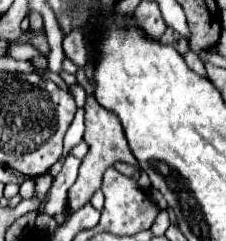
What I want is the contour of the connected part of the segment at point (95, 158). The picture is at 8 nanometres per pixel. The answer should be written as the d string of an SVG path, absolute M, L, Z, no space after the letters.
M90 94L90 96L86 98L84 110L86 110L86 132L84 132L84 140L88 142L90 152L86 154L86 158L84 158L82 164L80 164L78 180L76 180L74 186L68 190L68 206L70 206L72 212L78 210L78 208L82 208L82 206L90 200L90 196L100 188L104 170L110 168L114 162L122 160L122 162L128 162L128 164L132 164L132 166L139 166L138 161L132 156L132 152L130 152L130 148L128 148L128 142L126 142L122 124L118 122L118 116L116 116L114 112L106 110L104 106L100 106L98 100L94 98L94 94Z

